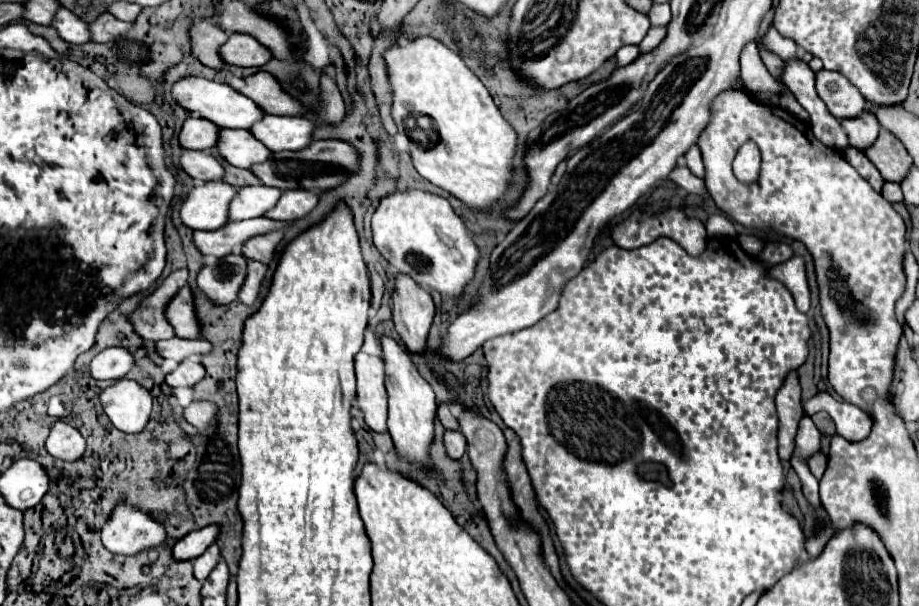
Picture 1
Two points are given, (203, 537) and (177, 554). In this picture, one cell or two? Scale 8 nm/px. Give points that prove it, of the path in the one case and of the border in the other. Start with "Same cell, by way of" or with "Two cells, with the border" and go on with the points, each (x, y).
Same cell, by way of (190, 548)

